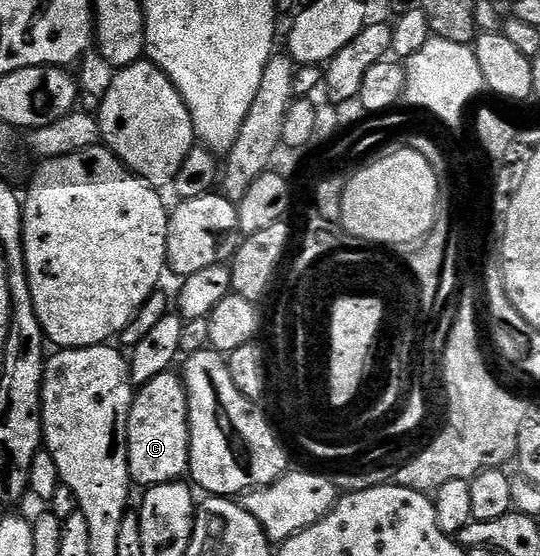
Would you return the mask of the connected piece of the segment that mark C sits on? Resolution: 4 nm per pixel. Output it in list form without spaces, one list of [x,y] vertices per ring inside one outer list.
[[[166,372],[155,376],[146,386],[140,387],[133,395],[133,407],[127,424],[127,456],[129,477],[141,488],[158,486],[164,482],[176,482],[186,477],[189,469],[189,405],[187,392],[180,373]]]

